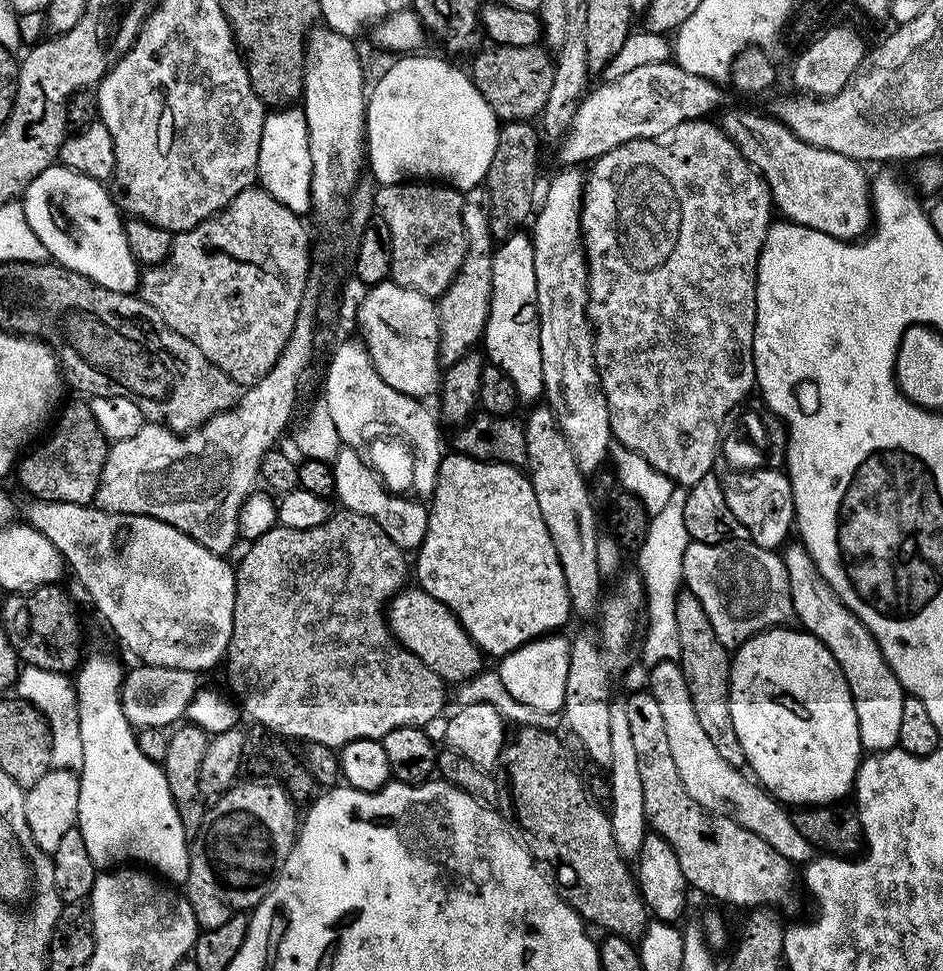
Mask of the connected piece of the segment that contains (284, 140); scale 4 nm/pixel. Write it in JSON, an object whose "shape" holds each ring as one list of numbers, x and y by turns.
{"shape":[[284,106,265,115,258,166,259,187,278,202,282,202,282,206,297,214,304,214,304,211,311,209,310,142,307,136,307,120,299,107]]}

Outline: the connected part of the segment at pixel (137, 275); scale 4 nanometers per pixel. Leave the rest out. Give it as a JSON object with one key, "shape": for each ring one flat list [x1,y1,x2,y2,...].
{"shape":[[63,166,42,170,42,174,38,174,34,182,30,182,22,197,26,222,30,222,30,230,38,234,38,242,46,246,49,257,55,263,69,268,71,272,90,278,98,286,106,286,106,290,132,294,137,291,142,272,135,258,130,254,121,209,113,193,111,191,108,193,104,188,107,187,101,181,90,178,86,174,78,174]]}

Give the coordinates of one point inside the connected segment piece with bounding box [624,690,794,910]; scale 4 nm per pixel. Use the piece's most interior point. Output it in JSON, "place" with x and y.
{"place":[720,858]}

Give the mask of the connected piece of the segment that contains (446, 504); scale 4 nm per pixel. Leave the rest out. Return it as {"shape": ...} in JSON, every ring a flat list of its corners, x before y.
{"shape":[[463,454,445,455,438,466,438,482,432,491,428,504,428,525,423,542,414,556,415,583,430,598,438,598,458,618,458,622,470,634,472,641,477,644,485,657,499,658,518,650,523,644,538,640,545,634,555,633,570,617,566,578,562,574,562,566,558,562,558,554,554,550,554,542,550,542,550,534,546,530,546,522,542,522,542,510,538,510,538,498,534,498,532,483,519,467,511,464,497,464,486,460,475,460,473,456]]}

